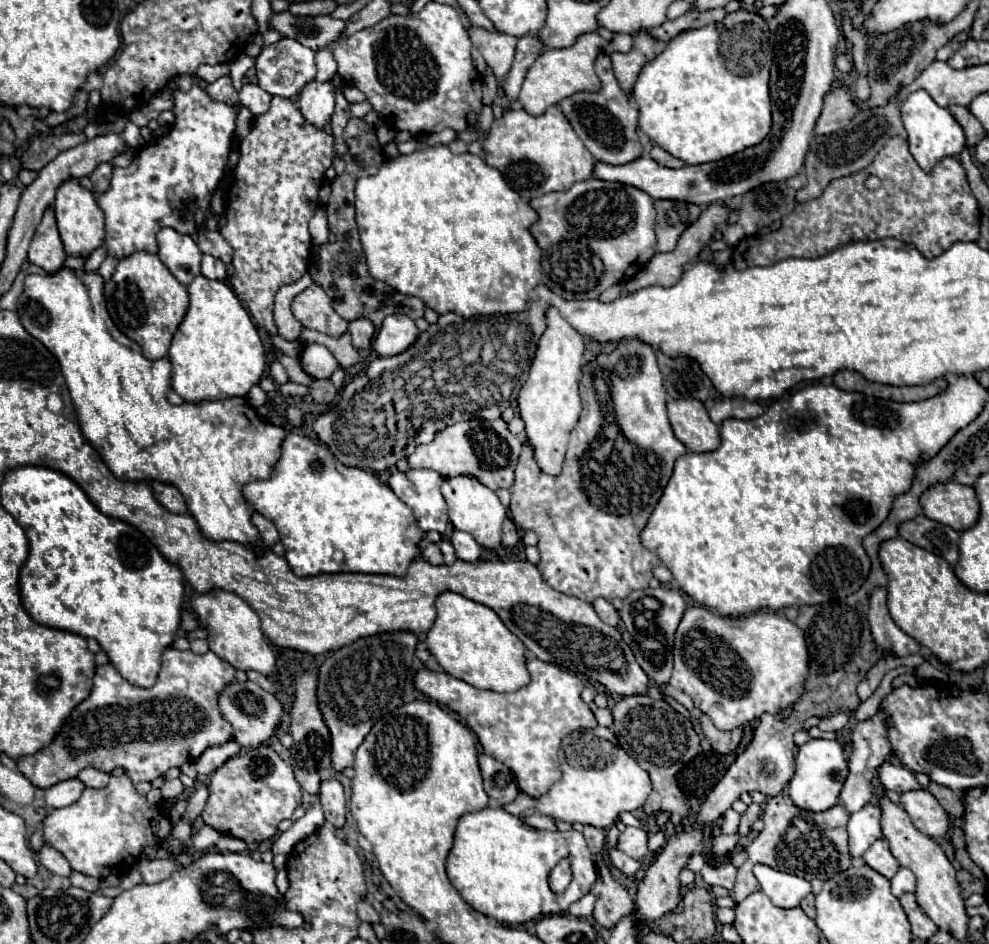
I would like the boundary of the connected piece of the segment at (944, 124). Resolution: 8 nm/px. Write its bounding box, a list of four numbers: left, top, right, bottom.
[900,90,966,172]

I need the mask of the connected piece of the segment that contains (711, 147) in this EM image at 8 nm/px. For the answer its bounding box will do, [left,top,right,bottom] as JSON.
[632,10,772,164]

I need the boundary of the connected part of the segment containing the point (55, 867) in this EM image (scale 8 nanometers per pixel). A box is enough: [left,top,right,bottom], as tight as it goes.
[38,844,72,876]

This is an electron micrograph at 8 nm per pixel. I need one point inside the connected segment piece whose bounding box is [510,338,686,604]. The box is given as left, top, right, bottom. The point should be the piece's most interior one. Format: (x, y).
(588, 519)

